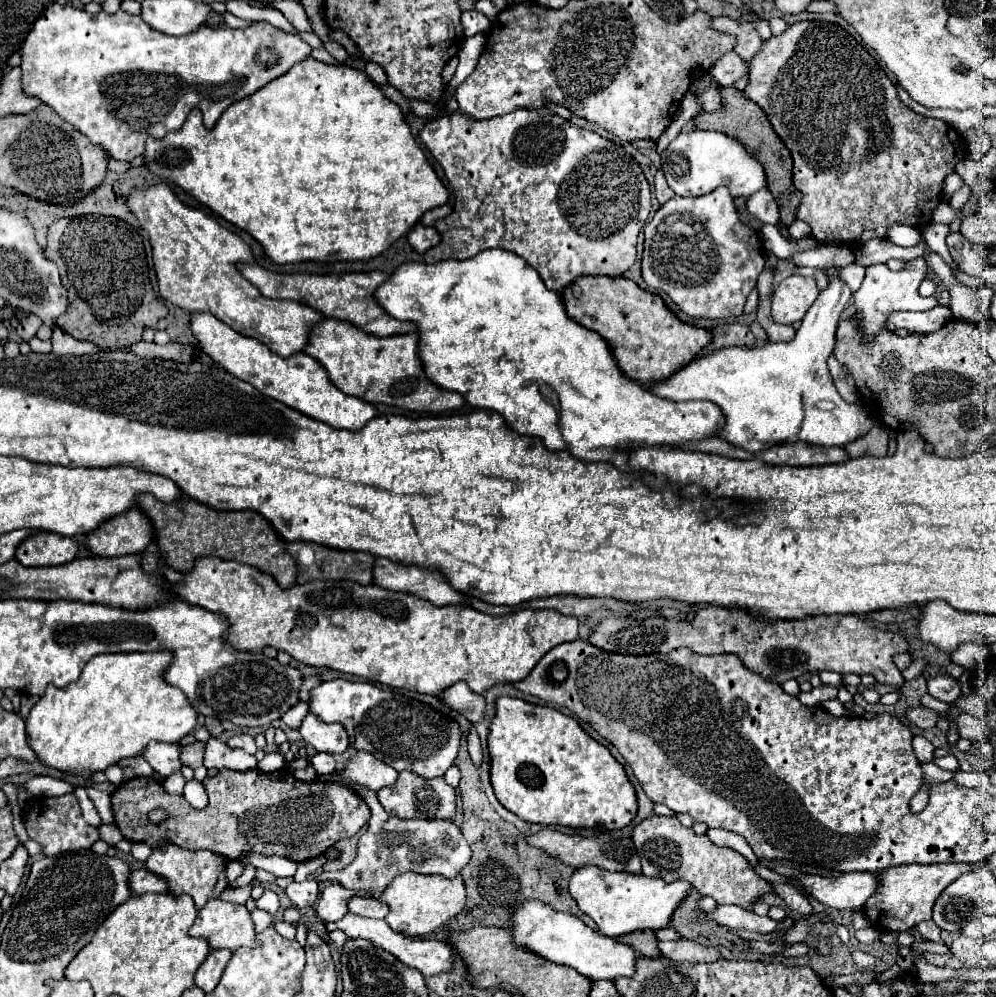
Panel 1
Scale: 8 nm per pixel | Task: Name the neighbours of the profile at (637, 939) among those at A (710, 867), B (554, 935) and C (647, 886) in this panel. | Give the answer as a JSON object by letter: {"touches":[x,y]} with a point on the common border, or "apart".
{"A":"apart","B":{"touches":[630,946]},"C":{"touches":[636,931]}}

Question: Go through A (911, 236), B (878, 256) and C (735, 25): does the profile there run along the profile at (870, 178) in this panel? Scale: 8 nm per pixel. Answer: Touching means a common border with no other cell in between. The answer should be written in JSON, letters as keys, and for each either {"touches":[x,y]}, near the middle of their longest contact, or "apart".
{"A":{"touches":[899,223]},"B":{"touches":[868,239]},"C":{"touches":[757,51]}}

